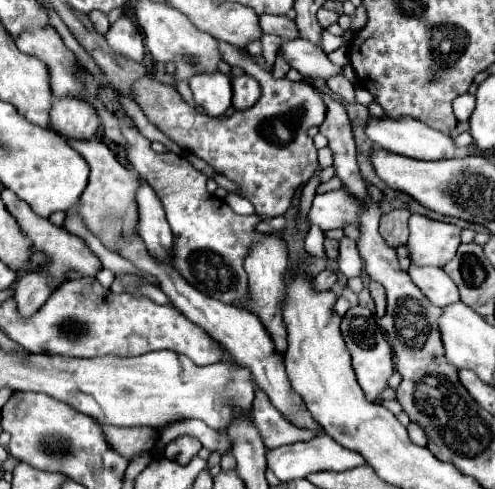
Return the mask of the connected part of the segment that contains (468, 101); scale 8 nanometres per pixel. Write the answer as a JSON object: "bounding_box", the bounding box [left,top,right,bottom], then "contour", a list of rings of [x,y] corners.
{"bounding_box":[453,95,475,121],"contour":[[[459,95],[453,101],[453,111],[457,121],[467,121],[475,109],[475,97],[473,95]]]}

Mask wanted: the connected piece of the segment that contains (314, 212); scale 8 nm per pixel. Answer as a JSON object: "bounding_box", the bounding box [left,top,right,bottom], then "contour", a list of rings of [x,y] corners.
{"bounding_box":[309,189,361,231],"contour":[[[345,189],[329,191],[315,195],[311,211],[309,211],[309,221],[317,223],[323,231],[327,229],[343,229],[347,225],[357,225],[361,219],[361,209],[357,209],[357,203]]]}

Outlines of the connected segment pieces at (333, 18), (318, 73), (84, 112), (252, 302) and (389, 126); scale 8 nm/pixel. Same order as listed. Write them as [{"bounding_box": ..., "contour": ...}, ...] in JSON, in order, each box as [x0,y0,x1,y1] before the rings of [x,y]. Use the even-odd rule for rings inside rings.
[{"bounding_box":[317,9,339,29],"contour":[[[319,9],[317,11],[317,21],[319,21],[319,25],[323,29],[327,29],[333,23],[337,23],[337,19],[339,19],[339,15],[335,11],[327,11],[327,9]]]},{"bounding_box":[283,39,343,79],"contour":[[[293,39],[283,43],[283,57],[289,61],[293,69],[297,69],[303,77],[313,79],[329,79],[335,75],[343,75],[343,67],[335,65],[327,53],[305,39]]]},{"bounding_box":[51,97,99,139],"contour":[[[55,97],[51,127],[67,139],[91,139],[99,127],[97,109],[83,97]]]},{"bounding_box":[245,235,287,355],"contour":[[[265,235],[259,243],[255,243],[245,259],[245,271],[249,275],[249,299],[245,303],[245,309],[249,309],[253,315],[259,317],[263,327],[269,331],[275,351],[283,355],[287,349],[285,343],[285,325],[281,317],[281,299],[285,291],[285,273],[287,273],[287,245],[279,235]]]},{"bounding_box":[365,117,465,161],"contour":[[[385,117],[385,119],[371,119],[367,123],[365,133],[377,147],[381,147],[385,151],[391,151],[391,153],[397,153],[397,155],[403,155],[403,157],[411,157],[411,159],[437,161],[437,159],[453,159],[453,157],[465,155],[465,151],[457,149],[455,141],[449,135],[445,135],[445,133],[441,133],[437,129],[431,129],[431,127],[423,125],[421,121],[411,119],[411,117],[403,117],[399,121],[393,121],[389,117]]]}]

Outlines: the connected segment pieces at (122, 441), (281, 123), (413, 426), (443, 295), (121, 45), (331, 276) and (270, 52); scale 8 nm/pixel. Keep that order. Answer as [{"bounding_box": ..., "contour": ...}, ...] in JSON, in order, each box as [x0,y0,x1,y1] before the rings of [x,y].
[{"bounding_box":[103,427,157,461],"contour":[[[103,427],[105,437],[111,441],[113,449],[117,449],[123,457],[129,461],[139,455],[141,451],[150,451],[153,449],[157,432],[151,428],[145,427]]]},{"bounding_box":[135,41,325,215],"contour":[[[223,41],[219,43],[219,51],[223,61],[241,67],[261,83],[263,95],[253,109],[233,111],[229,117],[207,117],[187,105],[173,87],[153,81],[151,77],[143,77],[135,83],[135,101],[147,119],[165,131],[171,141],[213,165],[217,173],[235,181],[243,197],[253,203],[257,215],[283,215],[291,205],[295,189],[307,183],[317,167],[317,149],[307,131],[323,123],[325,101],[307,81],[293,83],[289,79],[275,79],[271,71],[259,65],[247,51]]]},{"bounding_box":[407,423,427,445],"contour":[[[409,423],[407,431],[409,431],[409,439],[411,439],[413,443],[417,443],[417,445],[425,445],[425,443],[427,443],[427,437],[425,437],[423,429],[421,429],[417,423]]]},{"bounding_box":[409,267,459,307],"contour":[[[409,267],[409,275],[413,283],[427,295],[427,299],[437,307],[447,307],[451,303],[459,301],[459,291],[455,283],[443,273],[443,269],[437,267]]]},{"bounding_box":[105,15,145,61],"contour":[[[127,15],[119,17],[109,27],[105,39],[115,53],[121,53],[123,57],[129,57],[133,61],[143,61],[143,55],[145,55],[143,35],[139,33],[137,25]]]},{"bounding_box":[315,269,337,291],"contour":[[[329,269],[321,271],[321,273],[315,277],[315,289],[319,289],[319,291],[331,289],[335,283],[337,283],[337,273],[335,273],[335,271],[329,271]]]},{"bounding_box":[261,35,281,65],"contour":[[[263,35],[261,43],[263,43],[263,57],[265,57],[265,61],[267,61],[269,65],[274,64],[276,53],[279,49],[279,45],[281,45],[281,37],[275,37],[275,35]]]}]

